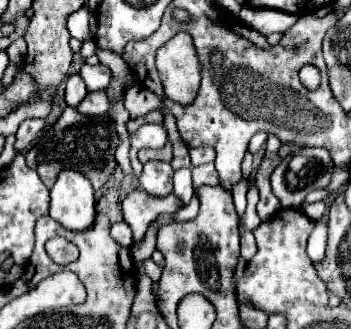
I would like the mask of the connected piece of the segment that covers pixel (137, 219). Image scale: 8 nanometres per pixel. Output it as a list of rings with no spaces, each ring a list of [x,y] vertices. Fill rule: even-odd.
[[[136,189],[122,200],[121,206],[124,222],[132,228],[134,238],[142,238],[156,216],[180,210],[182,202],[174,194],[156,198],[141,189]]]

